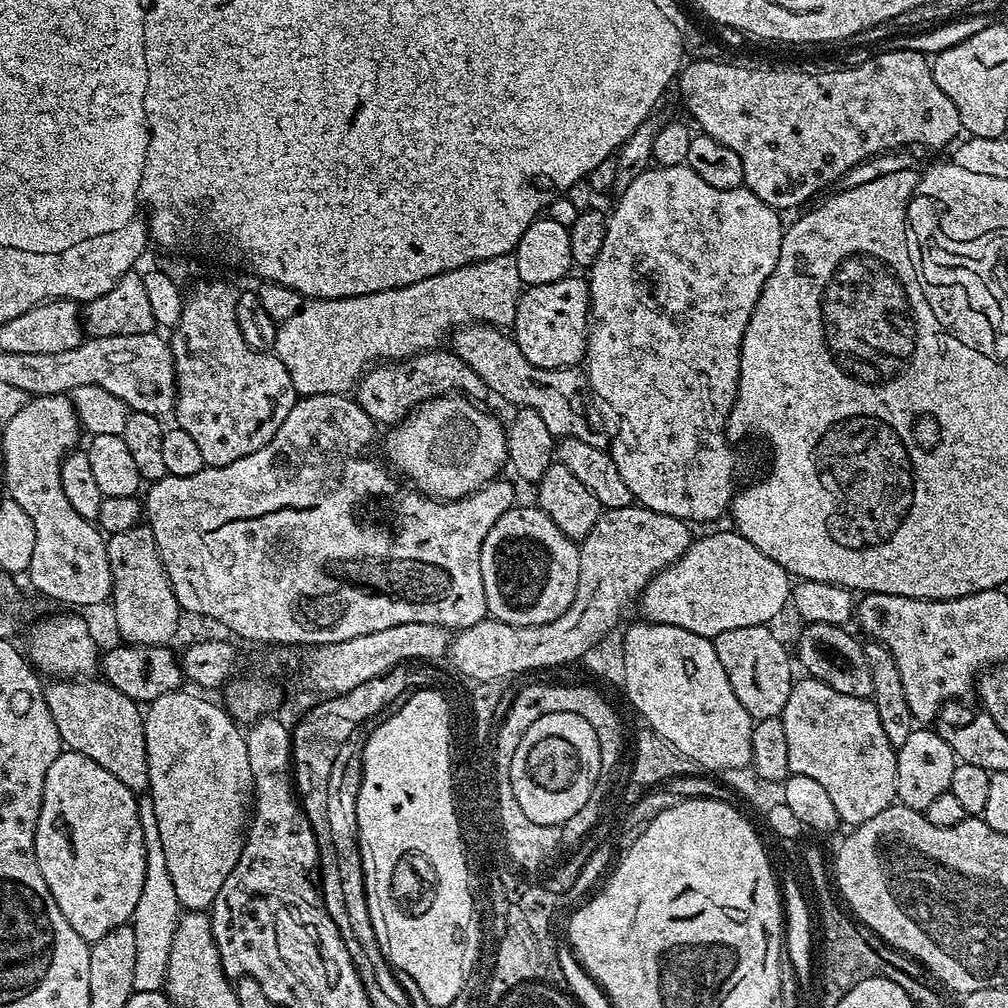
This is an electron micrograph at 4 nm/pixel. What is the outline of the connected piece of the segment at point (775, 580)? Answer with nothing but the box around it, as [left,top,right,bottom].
[638,530,793,638]

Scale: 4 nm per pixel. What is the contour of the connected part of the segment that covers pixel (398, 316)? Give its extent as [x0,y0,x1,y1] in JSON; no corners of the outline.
[274,254,521,396]

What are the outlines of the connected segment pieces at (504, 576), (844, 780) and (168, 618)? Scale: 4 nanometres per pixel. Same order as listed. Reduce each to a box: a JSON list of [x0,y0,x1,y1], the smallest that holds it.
[[480,506,580,626],[780,676,897,826],[106,522,182,645]]

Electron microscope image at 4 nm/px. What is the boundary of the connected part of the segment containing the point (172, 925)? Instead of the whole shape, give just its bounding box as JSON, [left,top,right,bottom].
[131,794,182,992]

